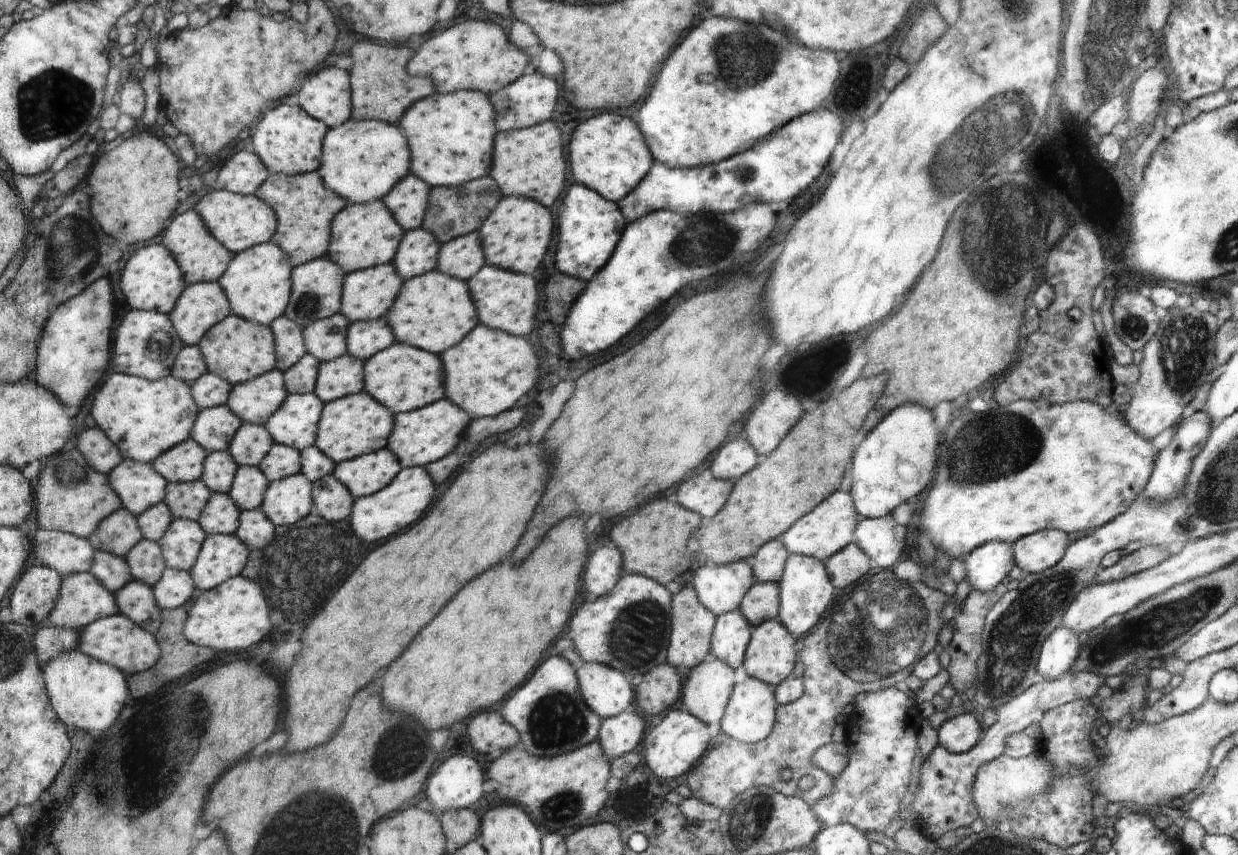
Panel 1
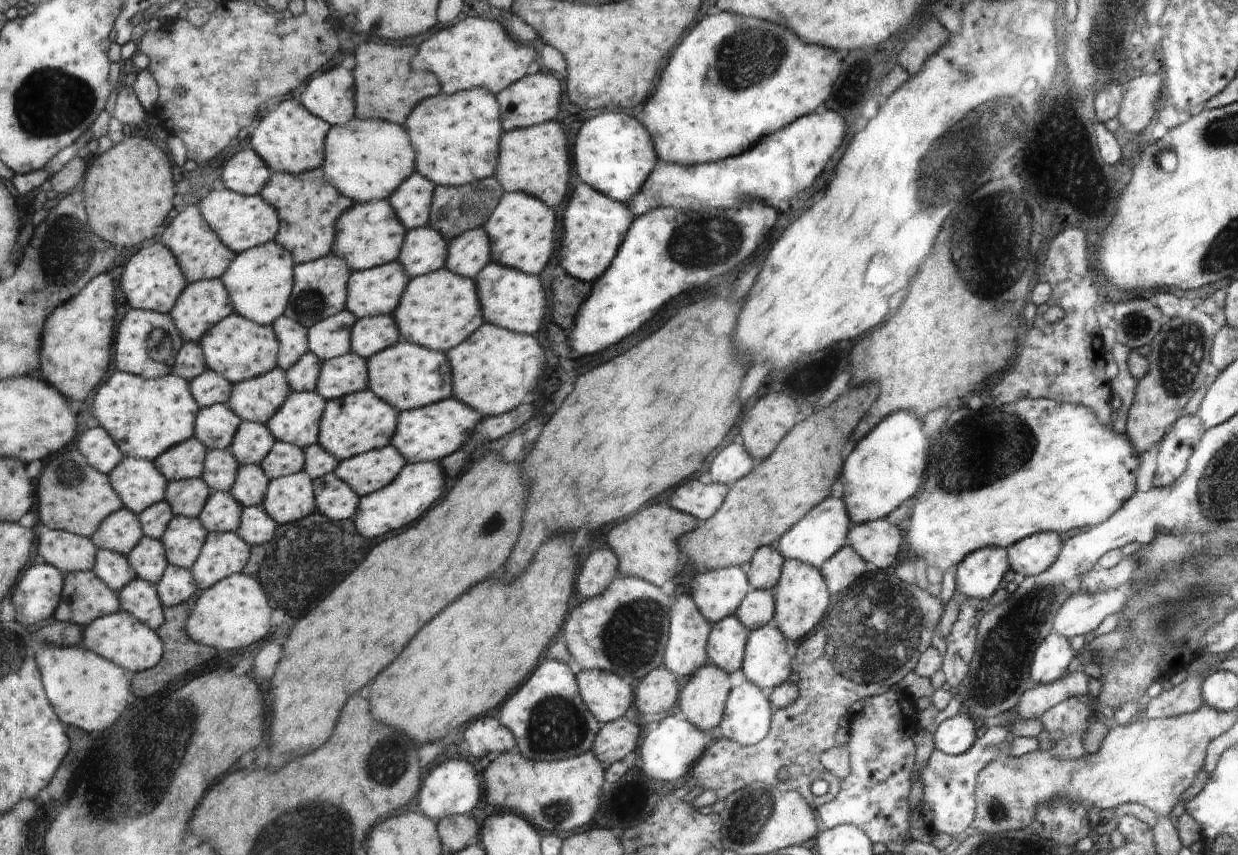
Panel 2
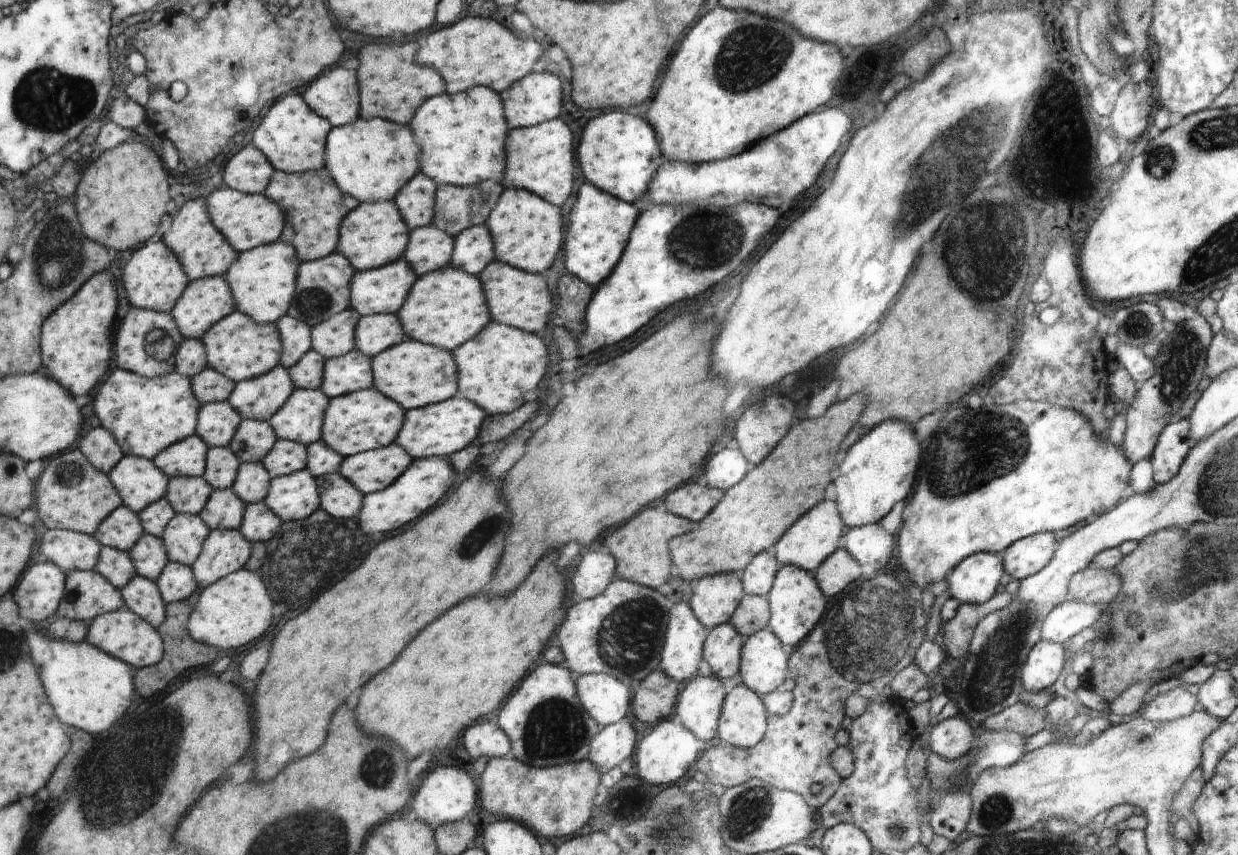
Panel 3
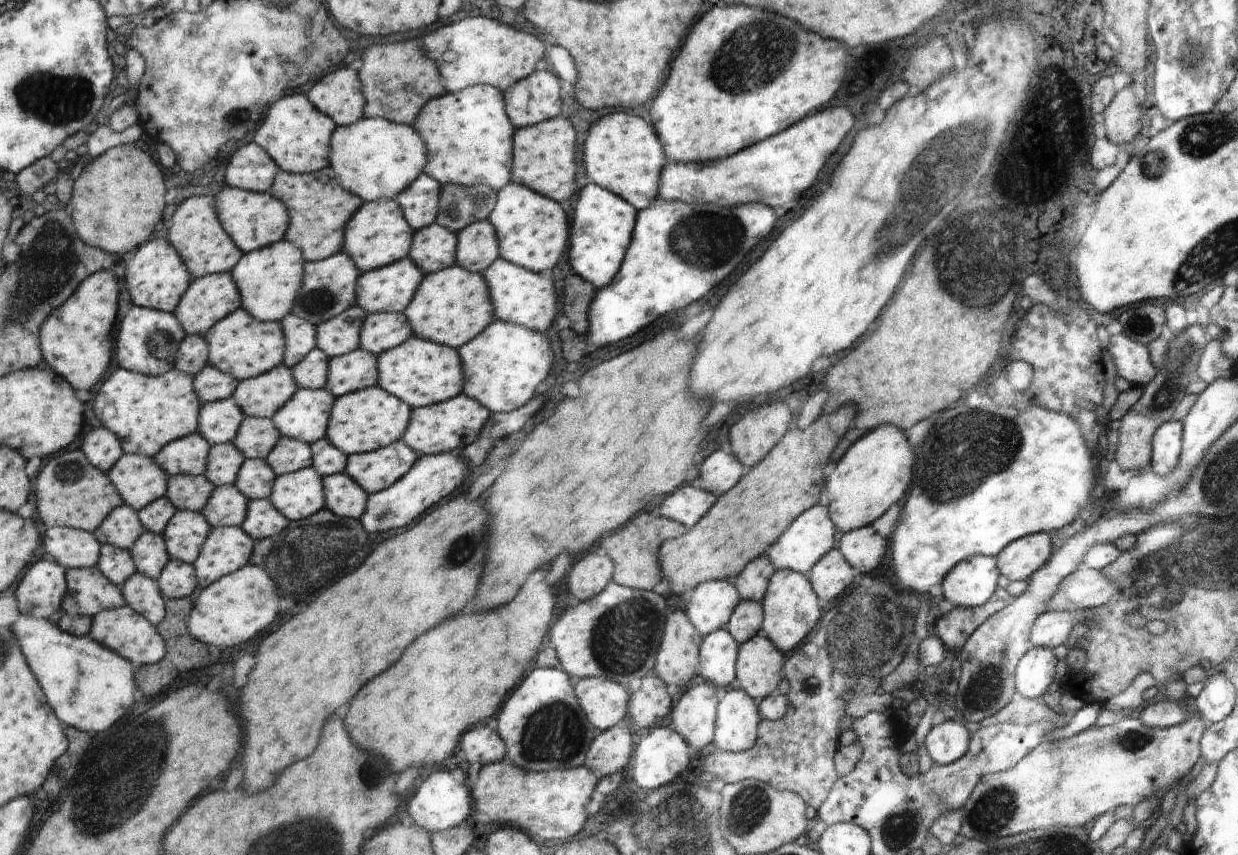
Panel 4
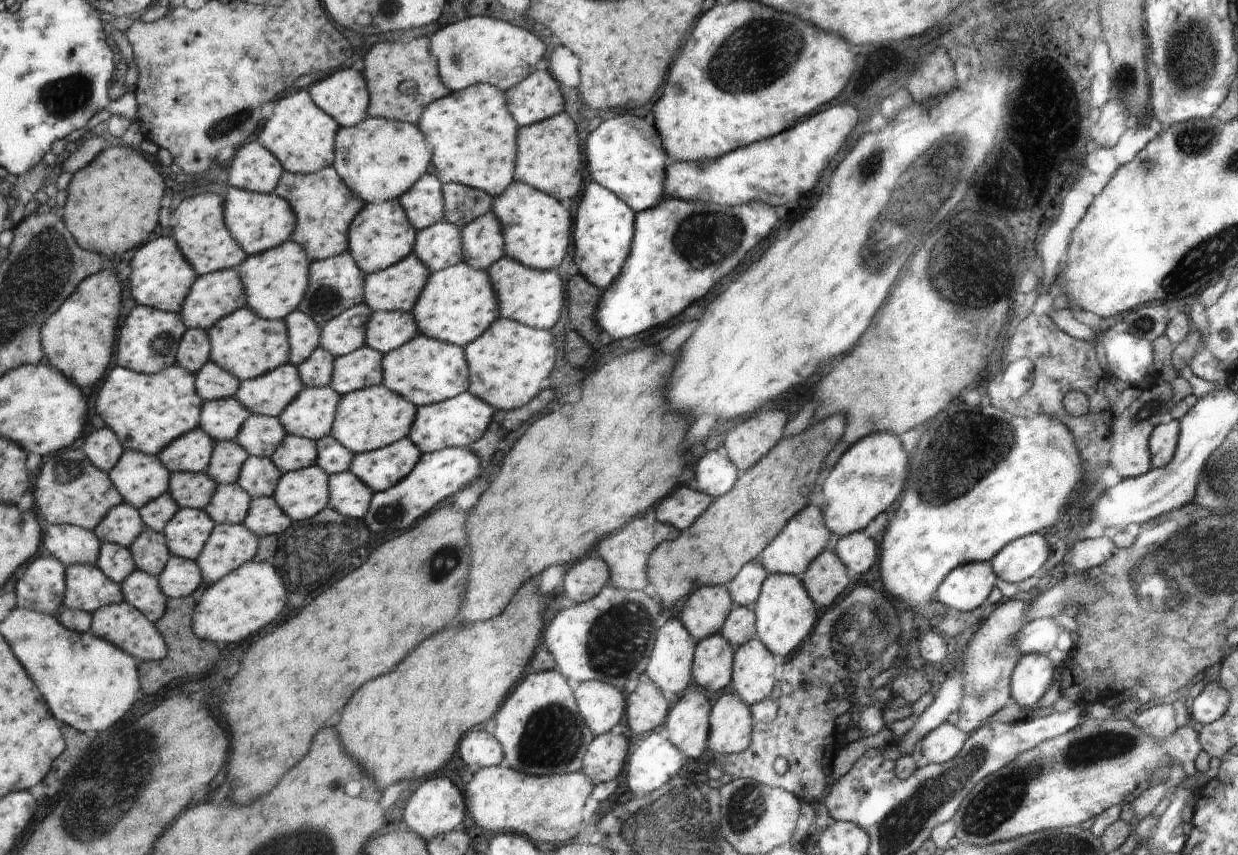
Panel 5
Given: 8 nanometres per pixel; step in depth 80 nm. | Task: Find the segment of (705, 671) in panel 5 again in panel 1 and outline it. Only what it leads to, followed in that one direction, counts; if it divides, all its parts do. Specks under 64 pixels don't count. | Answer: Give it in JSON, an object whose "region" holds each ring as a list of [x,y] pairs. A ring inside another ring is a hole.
{"region":[[[739,607],[718,615],[713,632],[712,657],[726,662],[735,670],[738,662],[745,658],[744,650],[749,646],[748,640],[752,640],[752,634],[749,619],[740,612]]]}

